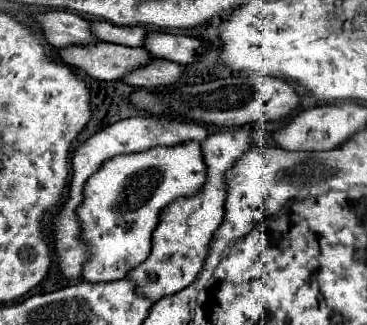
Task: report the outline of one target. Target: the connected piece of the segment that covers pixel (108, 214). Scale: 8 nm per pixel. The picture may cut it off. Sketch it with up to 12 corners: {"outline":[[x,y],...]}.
{"outline":[[199,142],[109,158],[77,208],[113,282],[151,252],[159,212],[205,184]]}

